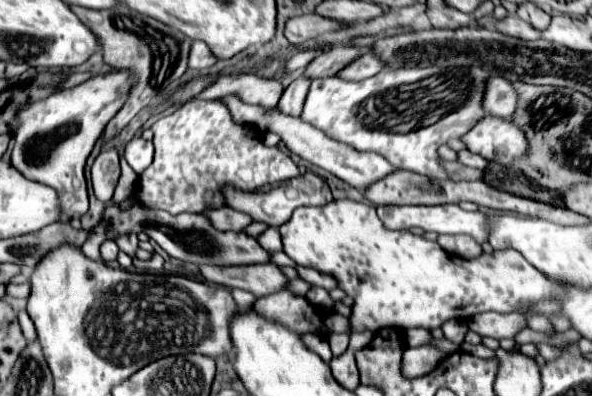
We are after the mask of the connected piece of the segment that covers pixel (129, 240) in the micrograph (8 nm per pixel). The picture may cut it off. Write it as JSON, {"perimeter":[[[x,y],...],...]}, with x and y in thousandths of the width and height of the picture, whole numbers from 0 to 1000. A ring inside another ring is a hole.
{"perimeter":[[[203,591],[193,601],[193,611],[199,616],[199,626],[220,646],[226,646],[226,631],[233,626],[233,601],[230,591]]]}

